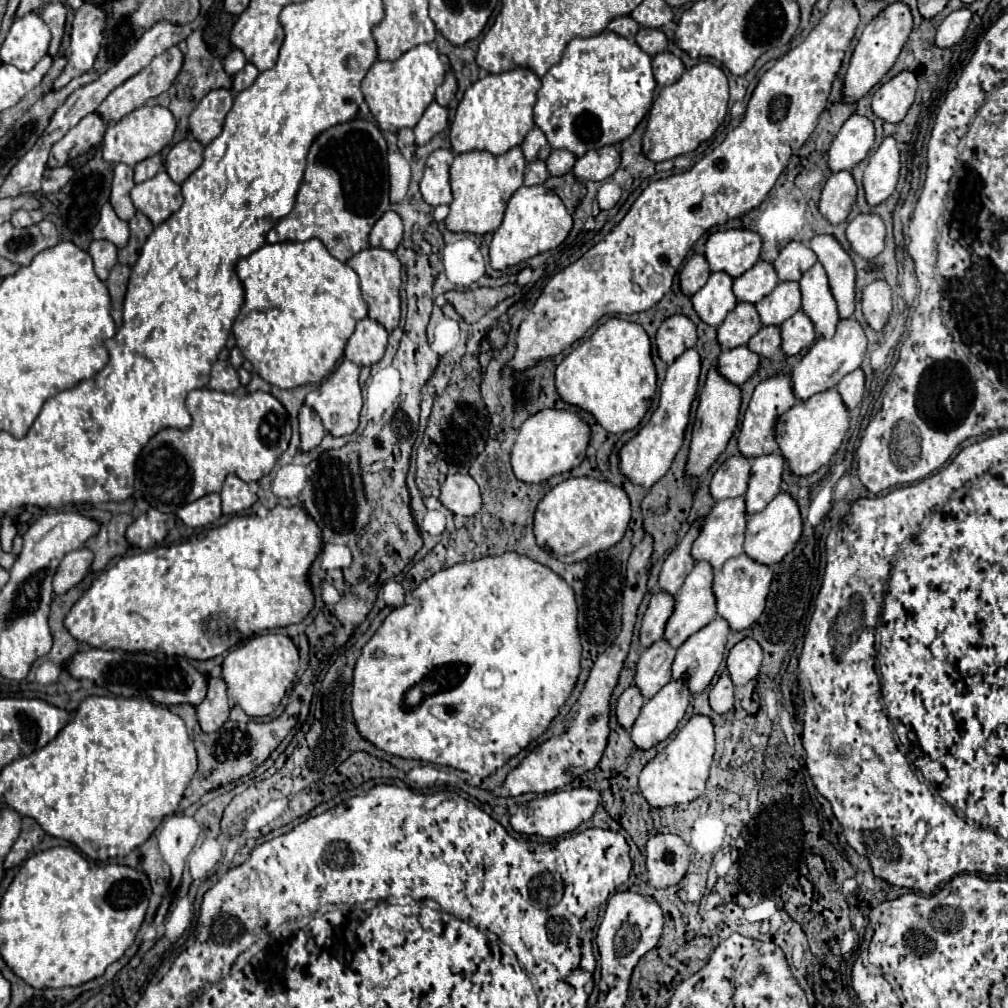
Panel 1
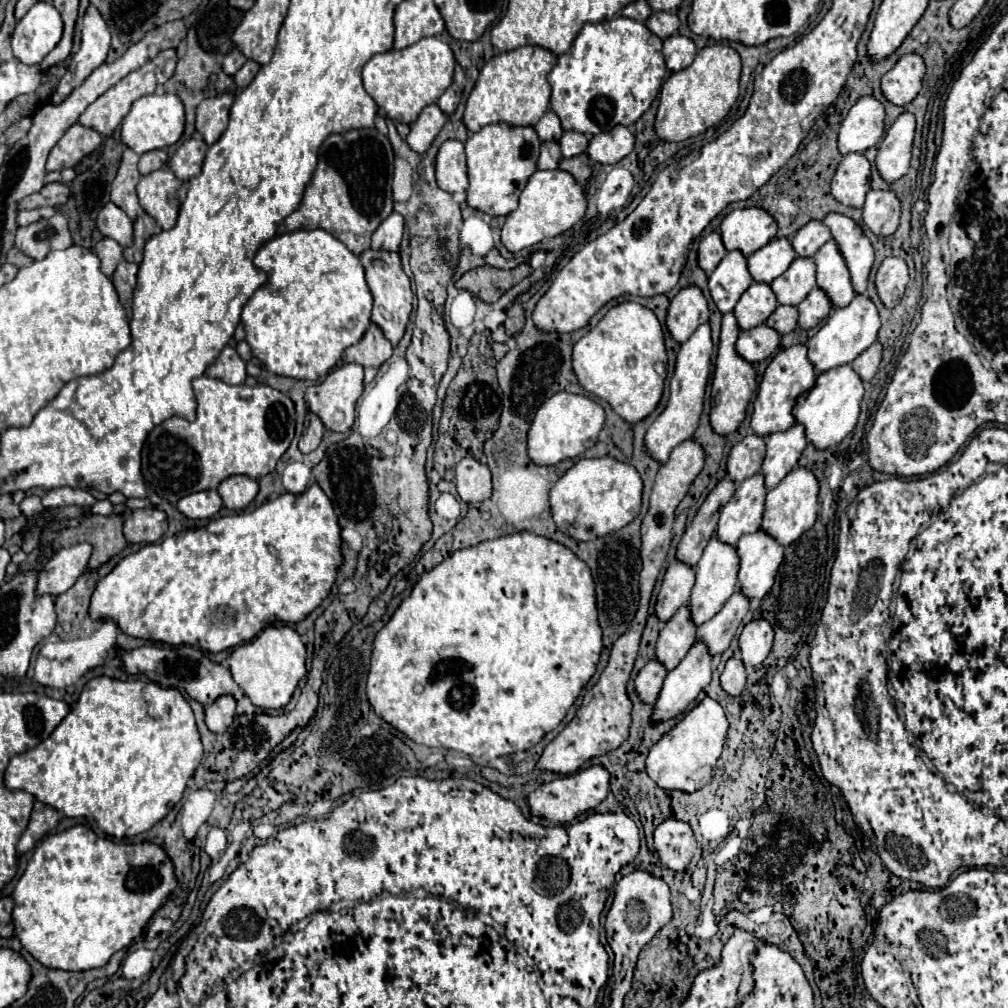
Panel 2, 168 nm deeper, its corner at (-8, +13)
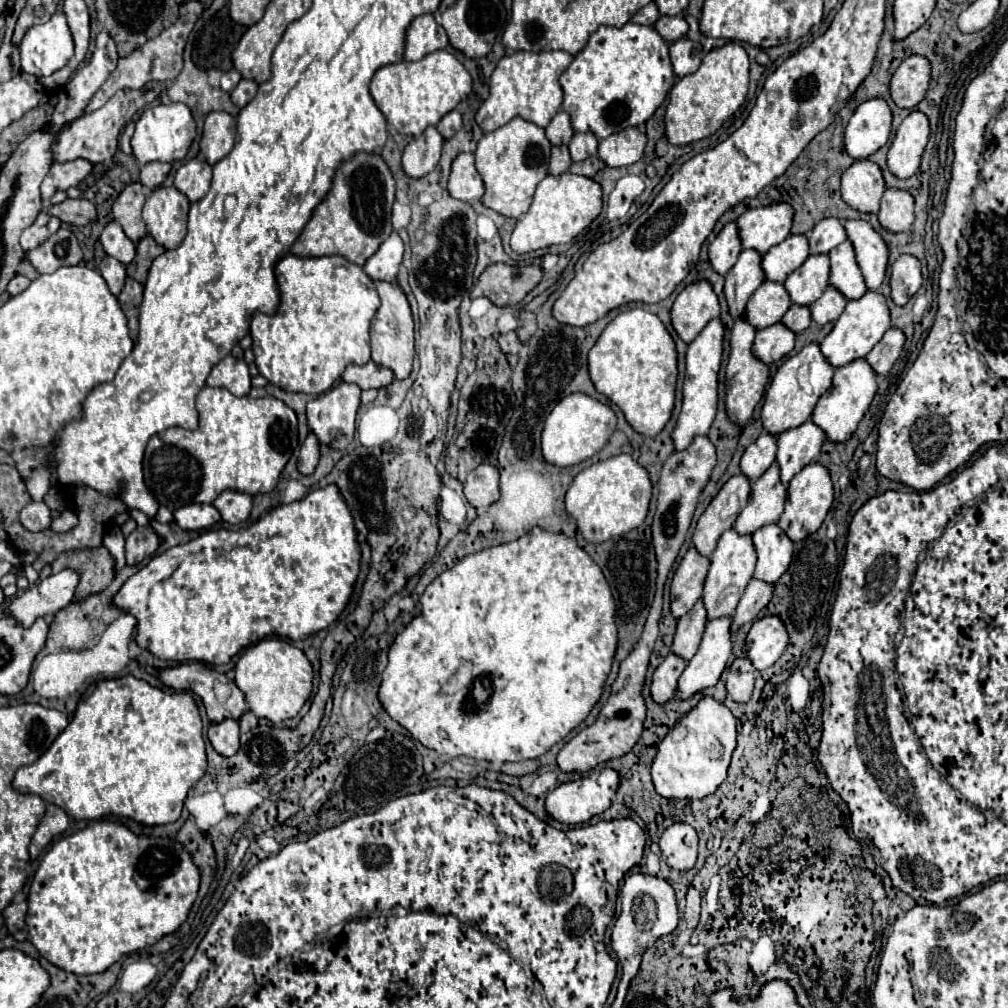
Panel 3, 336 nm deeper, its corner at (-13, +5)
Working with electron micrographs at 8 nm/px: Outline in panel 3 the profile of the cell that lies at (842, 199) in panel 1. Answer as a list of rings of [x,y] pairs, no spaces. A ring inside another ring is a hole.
[[[869,159],[855,161],[841,177],[843,201],[863,213],[877,213],[885,191],[885,181],[877,163]]]

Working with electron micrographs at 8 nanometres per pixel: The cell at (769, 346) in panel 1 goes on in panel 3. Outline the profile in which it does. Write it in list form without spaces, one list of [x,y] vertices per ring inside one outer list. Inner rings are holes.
[[[791,305],[789,311],[783,315],[783,325],[787,325],[791,331],[799,333],[811,325],[811,311],[805,305]]]

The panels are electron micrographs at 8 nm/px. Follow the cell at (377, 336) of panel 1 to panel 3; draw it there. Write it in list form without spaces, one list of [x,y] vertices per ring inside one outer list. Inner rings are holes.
[[[369,361],[363,367],[349,365],[341,379],[345,383],[355,383],[361,389],[381,389],[393,381],[393,373],[389,373],[389,369],[381,369],[381,365],[373,365],[373,361]]]

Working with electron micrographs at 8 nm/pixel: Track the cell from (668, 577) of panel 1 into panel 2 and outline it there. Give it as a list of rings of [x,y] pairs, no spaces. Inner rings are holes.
[[[722,479],[716,485],[716,489],[706,497],[706,501],[702,503],[696,517],[692,519],[690,527],[686,529],[684,537],[678,543],[678,549],[676,549],[678,561],[682,561],[684,565],[690,565],[690,567],[694,567],[700,561],[706,543],[710,541],[710,537],[716,531],[720,509],[730,501],[734,491],[736,491],[736,483],[730,479]]]

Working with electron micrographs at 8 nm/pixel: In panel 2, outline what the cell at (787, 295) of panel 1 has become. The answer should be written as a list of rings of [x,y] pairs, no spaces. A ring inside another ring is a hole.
[[[796,257],[788,271],[770,283],[780,305],[798,305],[816,287],[816,267],[812,259]]]

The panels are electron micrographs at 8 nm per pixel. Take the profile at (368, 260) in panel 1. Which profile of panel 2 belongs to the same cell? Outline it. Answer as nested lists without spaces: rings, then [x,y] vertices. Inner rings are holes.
[[[366,249],[360,255],[360,261],[366,269],[366,281],[370,285],[370,291],[374,295],[374,311],[372,311],[372,321],[384,331],[384,335],[388,337],[388,341],[392,341],[392,345],[396,345],[402,335],[404,329],[408,325],[410,319],[410,311],[412,311],[412,289],[410,289],[410,279],[406,277],[406,273],[402,271],[402,261],[400,255],[396,251],[374,251],[374,249]]]

